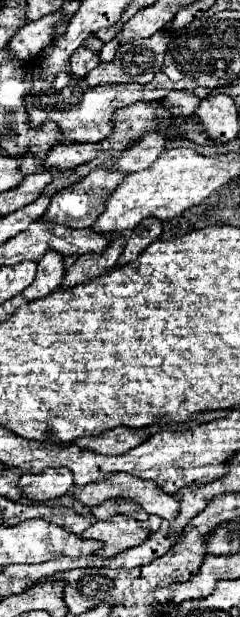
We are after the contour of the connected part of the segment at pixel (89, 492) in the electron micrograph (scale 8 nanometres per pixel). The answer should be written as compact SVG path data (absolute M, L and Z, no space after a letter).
M116 474L96 484L74 486L72 496L84 506L98 506L104 500L132 500L146 514L158 514L168 522L176 520L180 512L180 502L176 502L172 494L160 490L156 482L140 480L130 474Z

